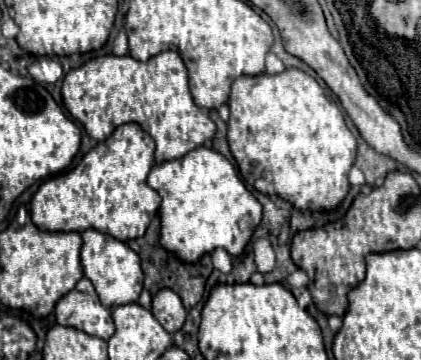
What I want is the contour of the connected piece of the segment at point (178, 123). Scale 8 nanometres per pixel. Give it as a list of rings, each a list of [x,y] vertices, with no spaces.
[[[172,50],[152,56],[148,62],[138,62],[132,56],[122,56],[122,58],[100,56],[100,58],[88,60],[84,66],[66,74],[62,84],[62,100],[70,116],[76,118],[84,126],[88,136],[98,142],[104,142],[122,124],[136,122],[138,126],[142,126],[142,130],[148,132],[156,142],[156,154],[154,154],[156,164],[184,158],[188,152],[210,144],[216,132],[216,124],[210,120],[208,112],[204,112],[202,108],[194,104],[190,96],[190,88],[188,88],[186,66],[182,58],[178,56],[178,52],[172,52]]]

